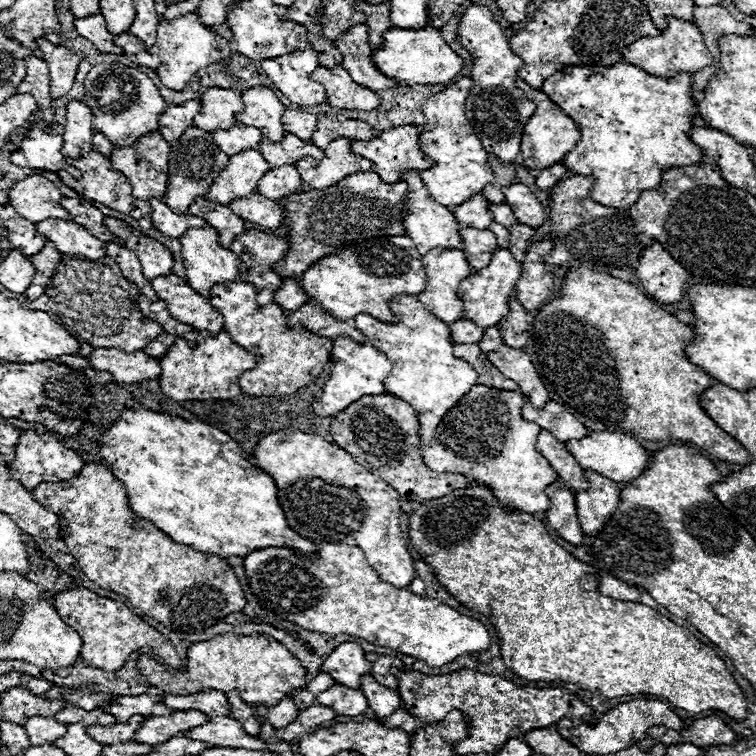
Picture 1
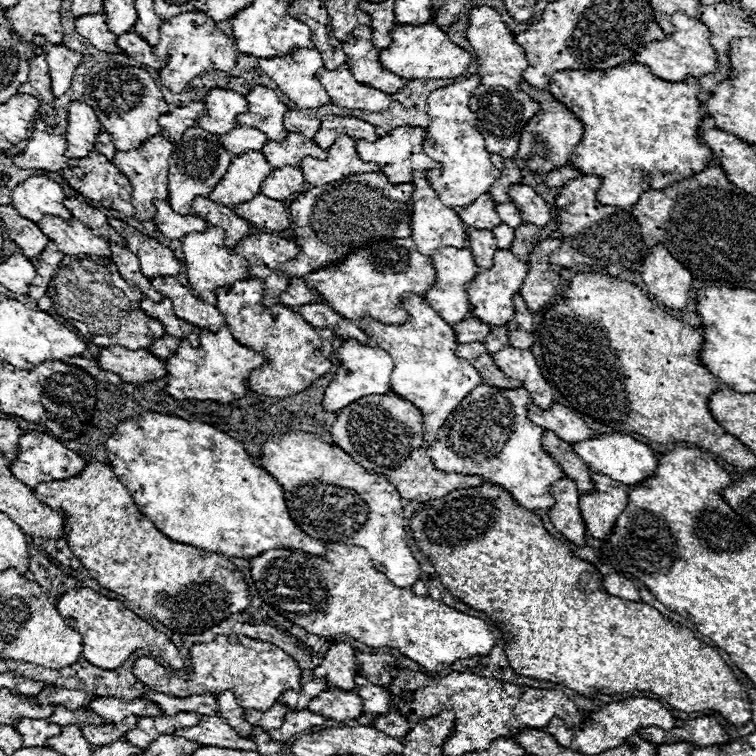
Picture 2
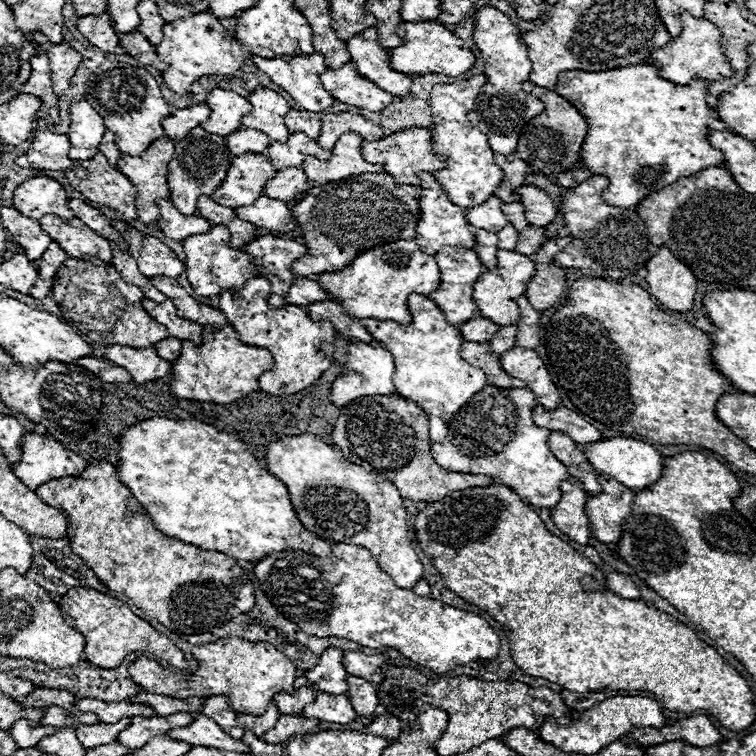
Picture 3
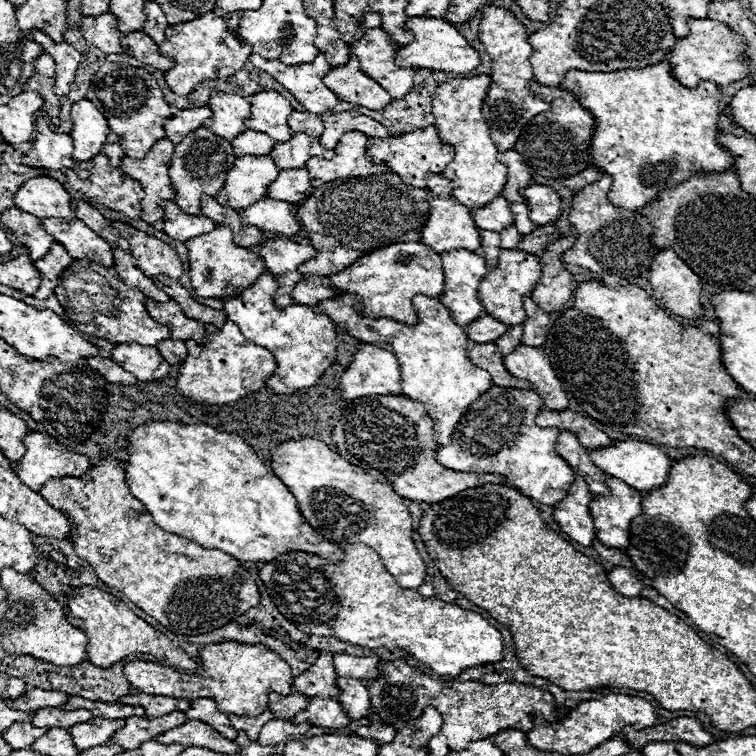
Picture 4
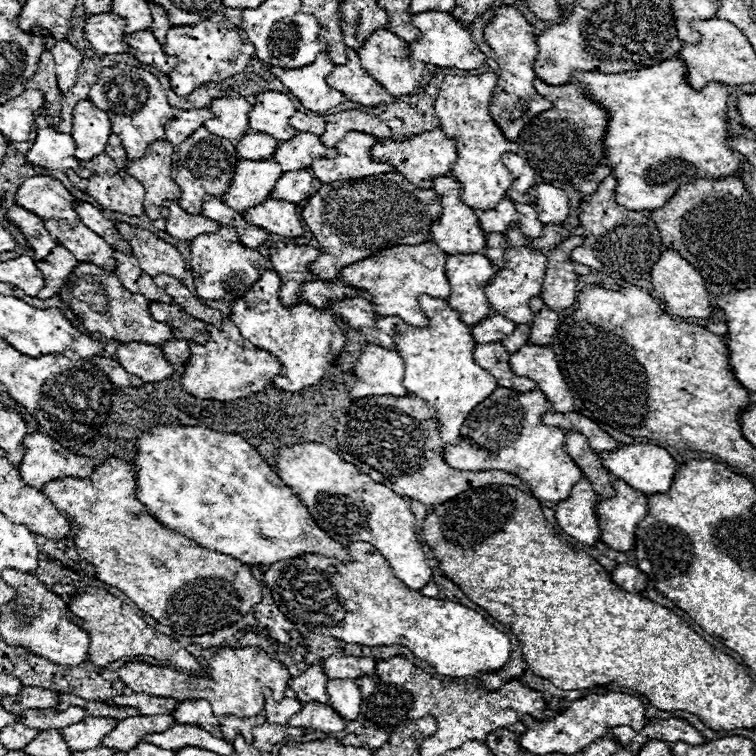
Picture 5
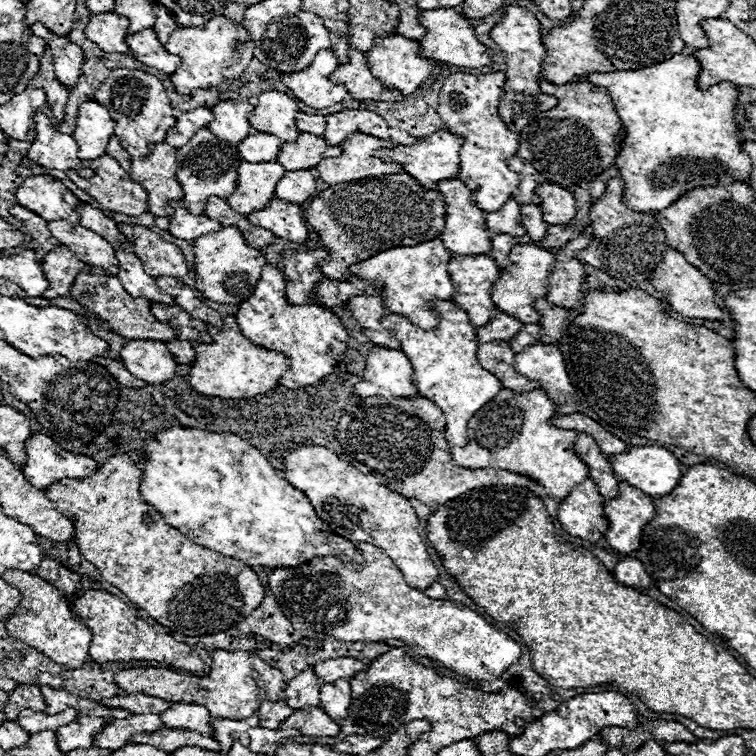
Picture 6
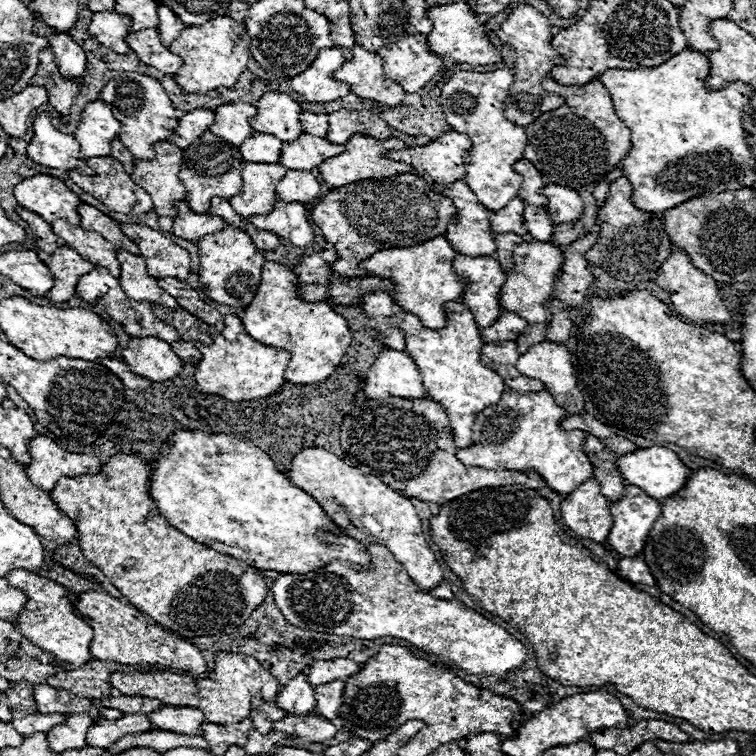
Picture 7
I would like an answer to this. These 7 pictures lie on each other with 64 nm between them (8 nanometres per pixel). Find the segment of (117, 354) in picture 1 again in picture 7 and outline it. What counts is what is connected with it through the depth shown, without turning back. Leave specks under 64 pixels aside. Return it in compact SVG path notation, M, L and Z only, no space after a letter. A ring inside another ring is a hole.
M132 338L126 344L126 348L122 350L122 360L128 364L128 368L134 374L138 374L142 378L148 378L152 382L172 380L182 370L182 360L172 352L170 344L164 342L164 340L156 340L156 338Z

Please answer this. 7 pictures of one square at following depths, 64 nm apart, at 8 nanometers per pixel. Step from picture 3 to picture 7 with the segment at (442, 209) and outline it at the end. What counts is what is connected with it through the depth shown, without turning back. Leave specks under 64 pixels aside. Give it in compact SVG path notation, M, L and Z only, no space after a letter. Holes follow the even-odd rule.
M456 180L456 184L448 184L442 188L442 194L446 198L450 198L456 206L456 214L454 218L448 222L448 232L444 234L444 238L450 242L450 246L464 256L492 256L496 252L496 244L494 244L494 234L490 230L488 224L488 216L492 216L492 212L488 212L488 208L484 208L476 194L468 188L468 184L464 184L462 180Z

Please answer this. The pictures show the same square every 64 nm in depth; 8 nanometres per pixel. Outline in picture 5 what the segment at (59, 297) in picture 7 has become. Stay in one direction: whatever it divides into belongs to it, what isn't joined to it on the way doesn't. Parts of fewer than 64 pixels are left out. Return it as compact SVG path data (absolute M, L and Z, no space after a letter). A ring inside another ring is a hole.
M60 244L56 248L52 248L52 252L44 260L36 262L36 266L40 268L40 272L44 276L44 288L38 292L38 298L46 300L46 298L56 296L76 264L78 264L78 260Z

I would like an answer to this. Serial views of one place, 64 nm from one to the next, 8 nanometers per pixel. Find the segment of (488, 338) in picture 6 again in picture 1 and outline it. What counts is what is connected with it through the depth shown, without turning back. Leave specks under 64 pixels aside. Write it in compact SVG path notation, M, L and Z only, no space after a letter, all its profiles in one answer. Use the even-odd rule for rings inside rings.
M458 320L456 324L448 324L448 328L454 344L478 344L484 336L484 328L476 328L470 320Z

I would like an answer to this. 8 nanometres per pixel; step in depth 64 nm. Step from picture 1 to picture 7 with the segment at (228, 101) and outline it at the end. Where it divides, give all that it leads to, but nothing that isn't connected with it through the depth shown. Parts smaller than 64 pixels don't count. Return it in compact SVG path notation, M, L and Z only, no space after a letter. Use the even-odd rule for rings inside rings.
M234 102L234 104L222 104L214 110L214 124L210 124L210 132L218 138L240 146L248 136L254 134L248 118L256 114L256 108L252 104Z

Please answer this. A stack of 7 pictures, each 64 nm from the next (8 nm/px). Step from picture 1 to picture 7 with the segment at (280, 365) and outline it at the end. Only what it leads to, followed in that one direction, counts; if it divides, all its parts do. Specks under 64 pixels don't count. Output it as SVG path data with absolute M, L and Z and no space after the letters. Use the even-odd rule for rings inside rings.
M266 262L262 268L260 288L254 300L240 312L244 330L260 344L272 348L284 348L290 352L290 366L286 370L286 382L290 384L316 384L326 380L340 364L344 350L348 348L352 334L346 320L336 314L326 302L304 302L296 294L296 276L288 266Z

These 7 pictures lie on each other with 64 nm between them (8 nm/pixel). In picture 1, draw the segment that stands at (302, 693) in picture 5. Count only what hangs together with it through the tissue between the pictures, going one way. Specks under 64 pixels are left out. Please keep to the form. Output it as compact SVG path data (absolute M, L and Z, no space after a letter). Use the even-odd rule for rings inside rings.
M344 642L334 648L322 664L322 672L332 674L338 684L348 688L360 688L360 678L370 672L370 668L372 664L366 660L366 652L354 642Z

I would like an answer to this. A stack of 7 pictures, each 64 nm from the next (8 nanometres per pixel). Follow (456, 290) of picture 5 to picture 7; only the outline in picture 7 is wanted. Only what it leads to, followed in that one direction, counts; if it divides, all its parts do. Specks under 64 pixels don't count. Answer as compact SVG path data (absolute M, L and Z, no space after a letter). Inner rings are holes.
M458 254L452 268L466 280L466 292L460 296L460 302L470 308L480 328L492 326L502 314L498 292L506 280L506 272L500 268L498 260L488 256L470 258Z

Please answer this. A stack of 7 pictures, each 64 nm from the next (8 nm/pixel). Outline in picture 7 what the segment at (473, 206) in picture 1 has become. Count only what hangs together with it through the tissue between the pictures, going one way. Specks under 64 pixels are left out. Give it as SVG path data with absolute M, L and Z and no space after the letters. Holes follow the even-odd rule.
M514 198L500 212L492 212L492 216L490 216L490 228L492 228L492 232L494 234L512 232L512 234L524 236L528 230L524 226L522 210L524 210L524 202L520 198Z

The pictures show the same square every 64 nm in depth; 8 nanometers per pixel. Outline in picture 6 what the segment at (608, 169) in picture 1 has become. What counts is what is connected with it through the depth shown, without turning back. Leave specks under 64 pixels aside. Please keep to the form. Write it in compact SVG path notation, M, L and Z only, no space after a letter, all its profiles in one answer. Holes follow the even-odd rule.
M688 54L672 56L664 64L656 64L652 68L642 68L636 72L604 72L604 76L588 74L586 82L606 88L612 104L616 108L618 118L624 124L626 136L620 144L620 152L614 158L614 164L624 180L624 204L636 212L660 212L668 208L678 196L698 186L716 186L730 184L734 180L748 180L752 164L746 152L740 152L740 138L734 118L734 106L738 88L728 82L720 82L710 86L708 90L700 90L696 86L696 76L700 72L700 64L696 58Z

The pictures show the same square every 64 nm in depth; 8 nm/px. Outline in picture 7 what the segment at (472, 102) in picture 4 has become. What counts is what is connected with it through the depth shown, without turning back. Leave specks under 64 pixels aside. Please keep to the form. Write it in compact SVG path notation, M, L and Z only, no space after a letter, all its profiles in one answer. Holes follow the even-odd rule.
M510 68L494 72L454 72L444 84L440 96L440 106L450 128L466 134L472 142L472 150L464 160L466 174L462 180L478 196L480 204L494 212L516 198L522 176L512 170L512 164L522 158L524 144L528 144L524 128L504 118L504 100L512 82L514 72Z

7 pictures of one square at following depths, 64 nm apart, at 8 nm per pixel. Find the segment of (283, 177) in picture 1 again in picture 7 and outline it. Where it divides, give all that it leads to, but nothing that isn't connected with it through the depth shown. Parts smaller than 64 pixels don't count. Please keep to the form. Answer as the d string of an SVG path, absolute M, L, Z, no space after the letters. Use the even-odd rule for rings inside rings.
M288 170L276 186L276 196L288 202L314 202L320 196L320 184L310 170Z

